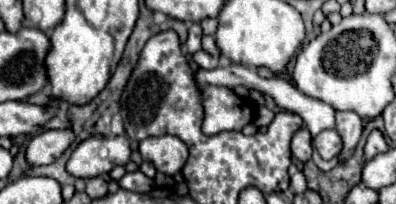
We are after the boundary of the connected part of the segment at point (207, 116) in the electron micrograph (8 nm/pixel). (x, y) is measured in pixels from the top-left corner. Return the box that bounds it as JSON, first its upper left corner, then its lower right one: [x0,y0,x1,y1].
[202,88,254,136]

